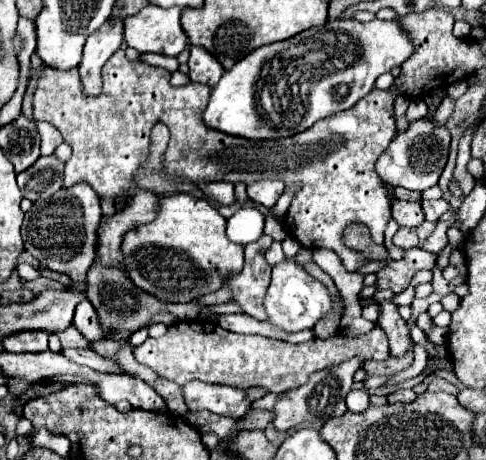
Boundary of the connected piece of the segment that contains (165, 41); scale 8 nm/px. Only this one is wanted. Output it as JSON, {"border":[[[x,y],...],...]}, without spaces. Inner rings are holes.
{"border":[[[149,4],[139,14],[125,20],[123,40],[127,42],[127,46],[135,48],[139,54],[153,52],[153,54],[177,56],[187,46],[187,36],[181,28],[179,18],[181,18],[181,8],[159,8],[159,6]]]}

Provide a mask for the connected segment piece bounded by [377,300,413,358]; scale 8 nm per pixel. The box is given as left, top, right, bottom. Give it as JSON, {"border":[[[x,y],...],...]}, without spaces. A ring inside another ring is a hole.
{"border":[[[381,302],[381,316],[377,320],[377,324],[385,330],[387,338],[389,338],[389,346],[391,346],[391,354],[395,358],[401,358],[407,354],[407,350],[411,348],[413,340],[409,336],[409,328],[407,322],[399,316],[397,306],[393,302]]]}

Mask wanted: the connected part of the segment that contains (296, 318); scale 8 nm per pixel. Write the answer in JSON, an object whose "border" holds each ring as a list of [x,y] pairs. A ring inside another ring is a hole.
{"border":[[[285,260],[283,264],[273,268],[273,280],[265,296],[265,310],[269,314],[269,322],[281,326],[285,332],[299,332],[313,328],[317,320],[321,320],[327,312],[331,312],[333,298],[329,290],[311,278],[303,268],[297,268],[295,262]]]}

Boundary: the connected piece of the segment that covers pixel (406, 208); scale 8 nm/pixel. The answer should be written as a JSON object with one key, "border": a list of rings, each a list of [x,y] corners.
{"border":[[[393,202],[393,218],[399,222],[399,226],[407,228],[417,228],[423,224],[423,208],[421,202]]]}

